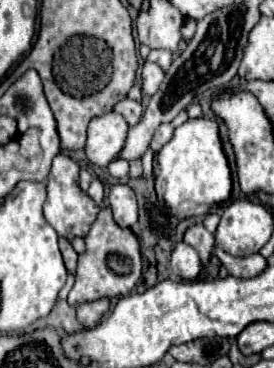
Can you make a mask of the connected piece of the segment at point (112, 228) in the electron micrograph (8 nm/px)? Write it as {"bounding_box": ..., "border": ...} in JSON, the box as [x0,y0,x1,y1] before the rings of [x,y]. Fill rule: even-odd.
{"bounding_box":[68,207,142,305],"border":[[[102,207],[94,225],[86,235],[86,251],[78,257],[76,283],[68,295],[70,305],[78,305],[84,301],[96,301],[102,297],[124,297],[142,277],[142,257],[140,257],[140,241],[132,229],[120,227],[112,219],[110,207]]]}

